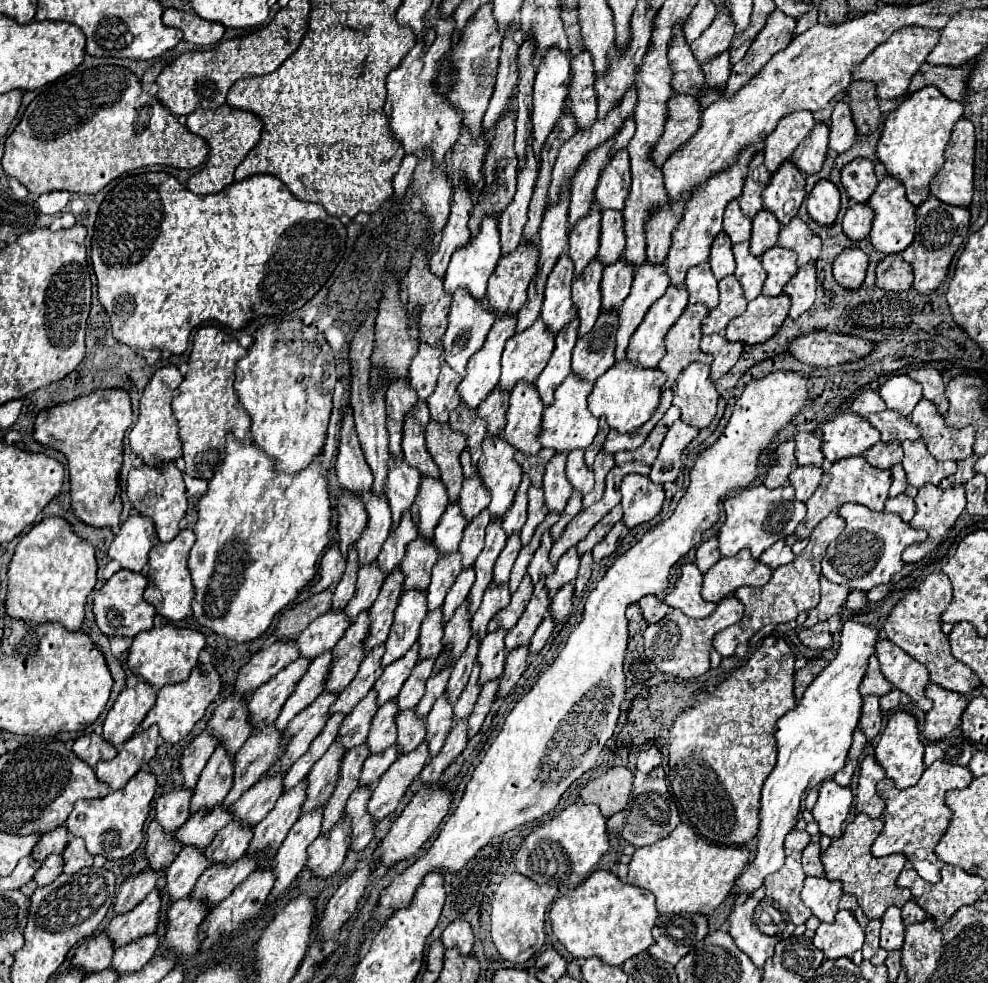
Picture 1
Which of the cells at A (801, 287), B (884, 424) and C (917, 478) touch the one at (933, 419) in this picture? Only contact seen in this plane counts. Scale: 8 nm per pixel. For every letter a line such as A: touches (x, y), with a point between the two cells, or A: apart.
A: apart
B: touches (915, 426)
C: touches (934, 456)

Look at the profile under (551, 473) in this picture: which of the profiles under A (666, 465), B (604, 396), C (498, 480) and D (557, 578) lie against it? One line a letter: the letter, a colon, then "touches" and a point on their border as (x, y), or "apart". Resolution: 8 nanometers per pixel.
A: apart
B: apart
C: apart
D: apart

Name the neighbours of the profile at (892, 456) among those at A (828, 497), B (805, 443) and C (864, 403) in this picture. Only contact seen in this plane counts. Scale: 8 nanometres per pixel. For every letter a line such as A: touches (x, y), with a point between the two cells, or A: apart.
A: touches (874, 465)
B: apart
C: apart

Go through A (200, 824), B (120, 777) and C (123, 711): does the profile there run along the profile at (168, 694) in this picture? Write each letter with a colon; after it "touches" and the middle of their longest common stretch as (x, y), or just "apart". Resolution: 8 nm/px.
A: apart
B: touches (150, 726)
C: touches (149, 709)

